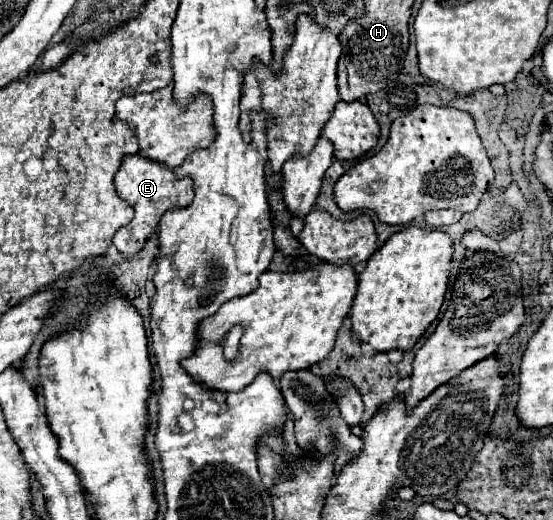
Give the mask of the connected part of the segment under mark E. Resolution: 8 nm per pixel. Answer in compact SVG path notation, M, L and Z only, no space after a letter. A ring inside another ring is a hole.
M140 155L134 157L124 157L120 171L114 177L114 185L118 195L134 209L134 219L130 221L130 225L122 227L116 235L114 235L114 245L116 249L124 255L124 257L134 257L138 255L146 241L152 237L152 233L158 229L158 223L162 219L162 215L174 207L186 207L192 203L194 195L192 195L192 181L188 177L184 179L176 179L174 171L166 169L164 165L144 159Z

